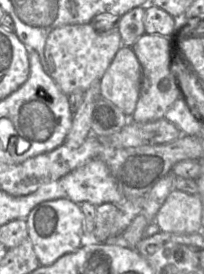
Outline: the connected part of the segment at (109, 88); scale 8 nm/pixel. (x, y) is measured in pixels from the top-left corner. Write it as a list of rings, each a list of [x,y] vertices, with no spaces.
[[[121,45],[99,81],[99,96],[131,117],[139,97],[141,66],[129,46]]]

